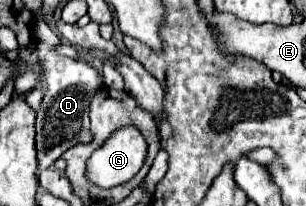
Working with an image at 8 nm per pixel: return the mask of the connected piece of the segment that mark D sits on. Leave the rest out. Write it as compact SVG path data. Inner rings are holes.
M41 20L35 26L35 36L39 40L37 44L37 56L43 68L43 80L45 80L45 96L41 100L41 106L37 110L37 126L35 126L35 150L37 150L37 164L39 172L43 168L49 168L57 158L63 156L65 150L73 148L81 140L89 144L93 140L91 136L91 124L89 124L89 102L99 86L103 86L101 76L97 70L93 70L85 62L71 60L67 56L61 56L55 52L57 46L61 46L61 38Z

